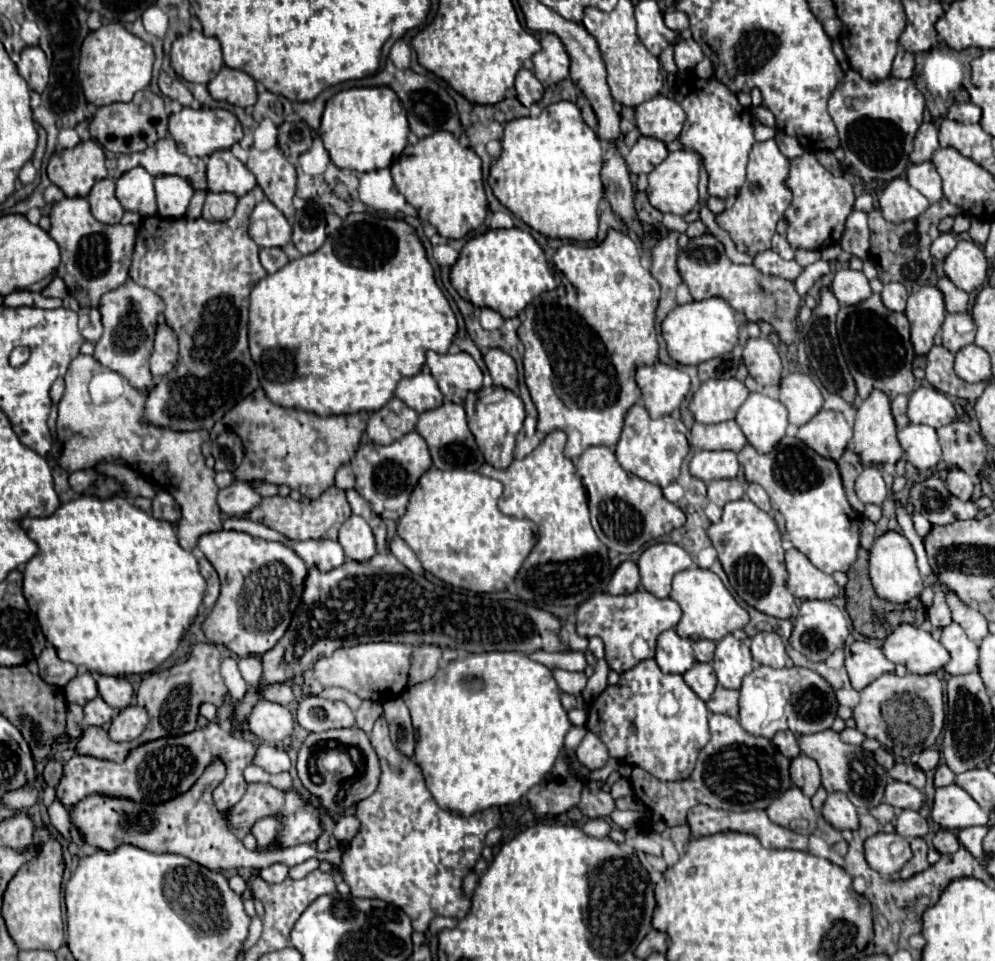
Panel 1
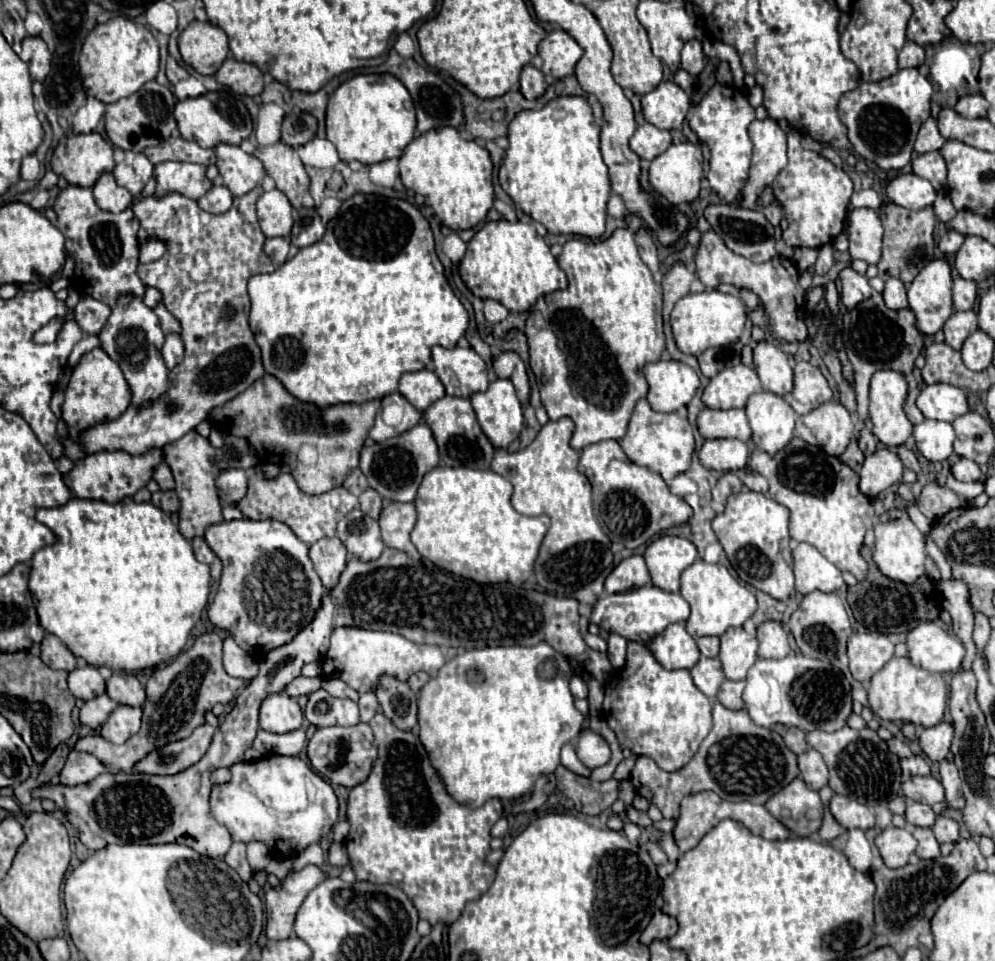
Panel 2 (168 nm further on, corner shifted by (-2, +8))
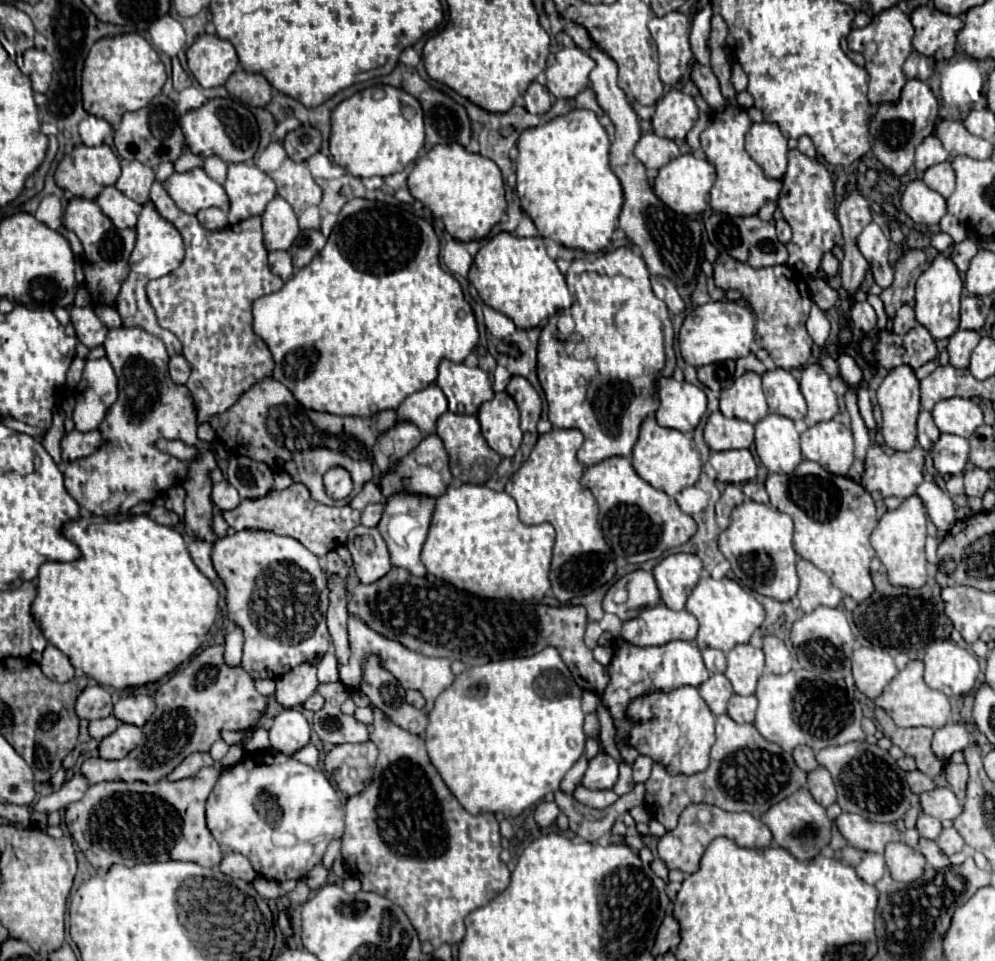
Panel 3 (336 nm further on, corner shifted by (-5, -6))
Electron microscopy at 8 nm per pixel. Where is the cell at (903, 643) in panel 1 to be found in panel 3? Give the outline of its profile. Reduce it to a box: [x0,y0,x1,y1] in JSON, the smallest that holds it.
[925,640,979,696]

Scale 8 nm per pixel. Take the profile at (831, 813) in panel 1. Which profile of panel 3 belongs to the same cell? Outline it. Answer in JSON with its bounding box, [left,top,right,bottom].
[835,812,901,854]

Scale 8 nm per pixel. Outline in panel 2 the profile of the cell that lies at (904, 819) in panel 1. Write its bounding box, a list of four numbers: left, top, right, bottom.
[904,802,936,828]

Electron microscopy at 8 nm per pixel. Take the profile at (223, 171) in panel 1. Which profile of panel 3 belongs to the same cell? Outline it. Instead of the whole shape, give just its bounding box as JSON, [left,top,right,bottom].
[225,164,277,224]

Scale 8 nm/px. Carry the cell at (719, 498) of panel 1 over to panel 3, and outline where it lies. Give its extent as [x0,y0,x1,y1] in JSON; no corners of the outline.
[715,484,743,518]

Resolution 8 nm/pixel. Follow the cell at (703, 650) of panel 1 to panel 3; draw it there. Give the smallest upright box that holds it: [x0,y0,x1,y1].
[703,648,727,672]

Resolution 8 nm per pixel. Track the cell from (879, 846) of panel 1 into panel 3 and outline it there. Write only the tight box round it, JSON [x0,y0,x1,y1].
[885,842,925,882]

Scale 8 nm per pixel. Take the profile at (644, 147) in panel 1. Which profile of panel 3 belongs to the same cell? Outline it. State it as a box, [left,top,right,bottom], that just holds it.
[635,132,679,168]

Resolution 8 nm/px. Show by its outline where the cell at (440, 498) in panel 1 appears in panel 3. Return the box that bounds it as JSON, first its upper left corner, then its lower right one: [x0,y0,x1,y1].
[421,484,555,600]

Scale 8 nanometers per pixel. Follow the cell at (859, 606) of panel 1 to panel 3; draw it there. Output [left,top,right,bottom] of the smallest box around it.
[855,570,951,650]

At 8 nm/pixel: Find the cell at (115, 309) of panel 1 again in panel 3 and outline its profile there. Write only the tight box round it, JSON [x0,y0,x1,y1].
[65,328,211,516]

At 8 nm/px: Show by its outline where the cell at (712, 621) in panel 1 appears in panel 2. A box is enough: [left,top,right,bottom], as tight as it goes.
[680,558,756,636]

